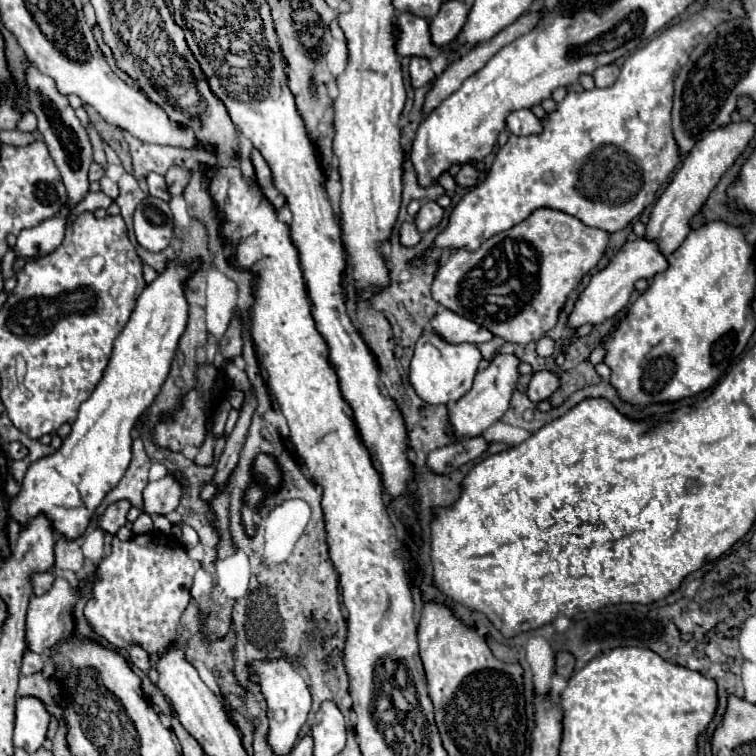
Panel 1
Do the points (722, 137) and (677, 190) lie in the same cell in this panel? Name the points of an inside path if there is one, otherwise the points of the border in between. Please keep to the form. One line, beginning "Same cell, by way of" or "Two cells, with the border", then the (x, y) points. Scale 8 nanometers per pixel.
Same cell, by way of (702, 162), (685, 188)

